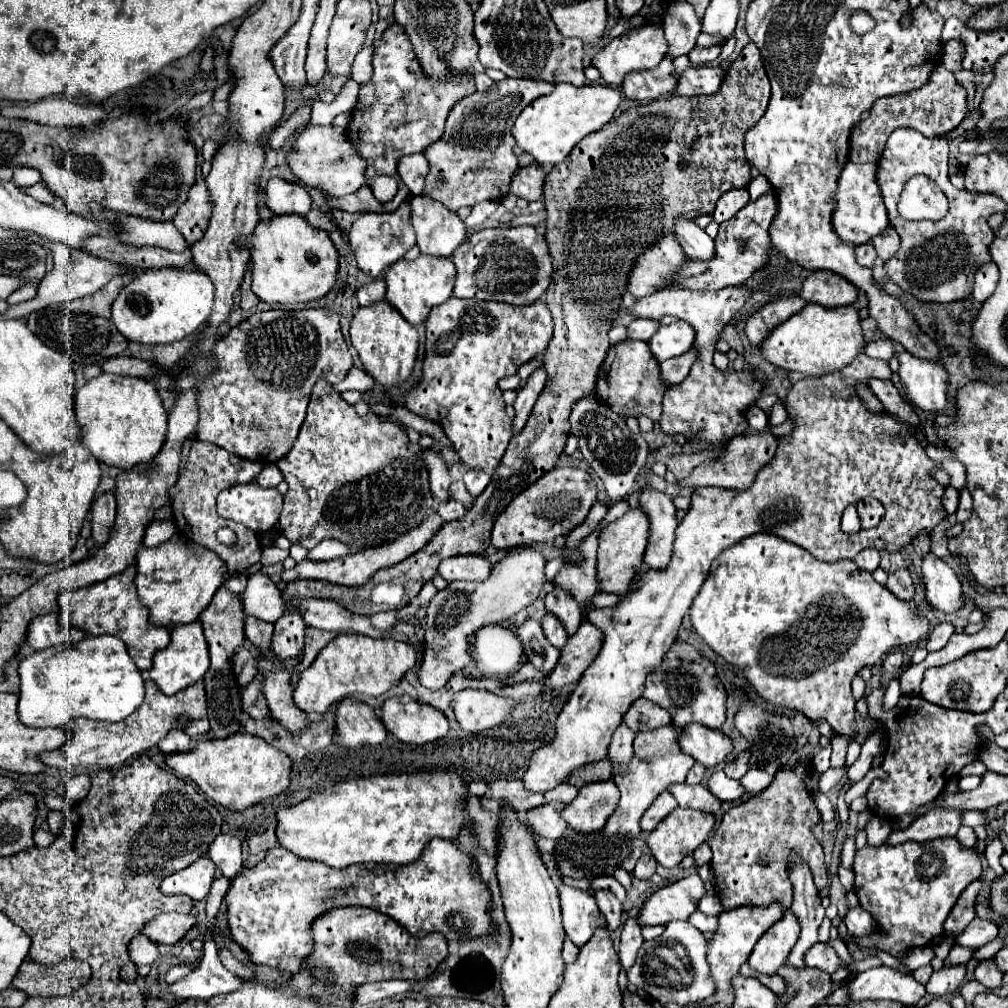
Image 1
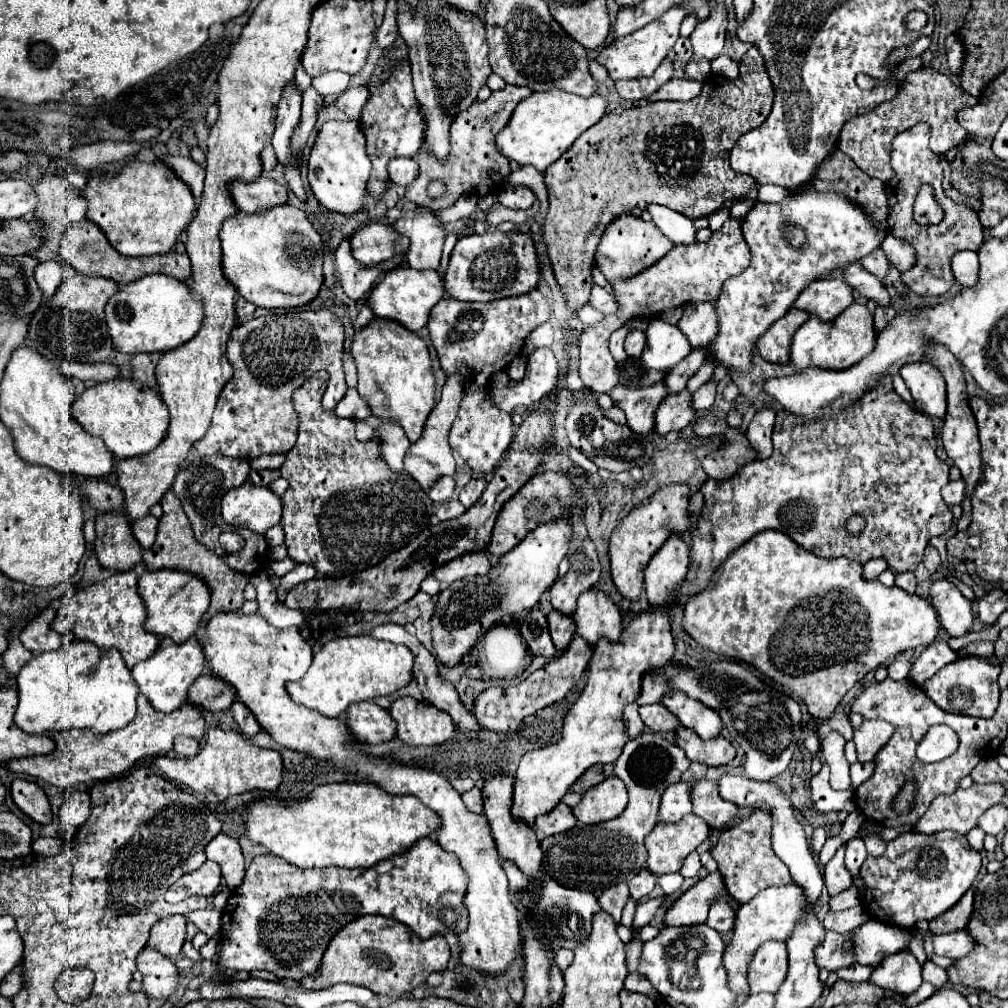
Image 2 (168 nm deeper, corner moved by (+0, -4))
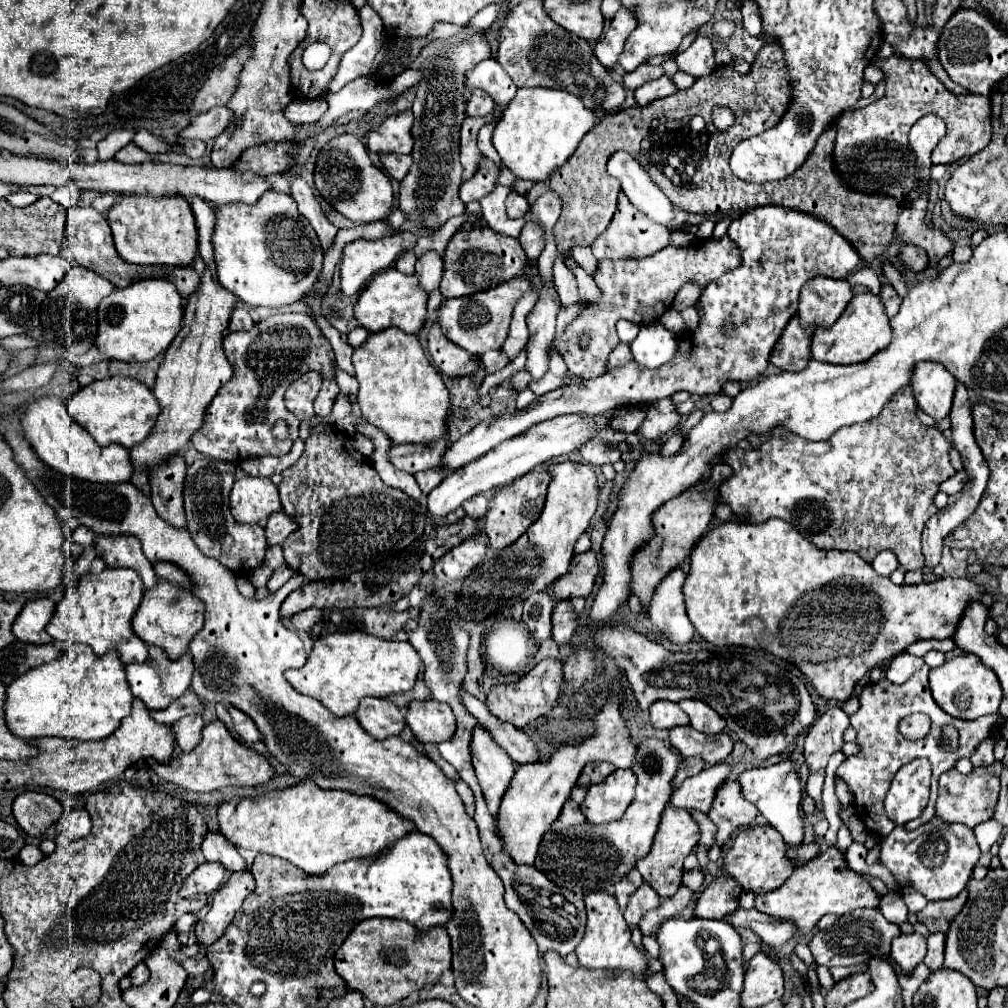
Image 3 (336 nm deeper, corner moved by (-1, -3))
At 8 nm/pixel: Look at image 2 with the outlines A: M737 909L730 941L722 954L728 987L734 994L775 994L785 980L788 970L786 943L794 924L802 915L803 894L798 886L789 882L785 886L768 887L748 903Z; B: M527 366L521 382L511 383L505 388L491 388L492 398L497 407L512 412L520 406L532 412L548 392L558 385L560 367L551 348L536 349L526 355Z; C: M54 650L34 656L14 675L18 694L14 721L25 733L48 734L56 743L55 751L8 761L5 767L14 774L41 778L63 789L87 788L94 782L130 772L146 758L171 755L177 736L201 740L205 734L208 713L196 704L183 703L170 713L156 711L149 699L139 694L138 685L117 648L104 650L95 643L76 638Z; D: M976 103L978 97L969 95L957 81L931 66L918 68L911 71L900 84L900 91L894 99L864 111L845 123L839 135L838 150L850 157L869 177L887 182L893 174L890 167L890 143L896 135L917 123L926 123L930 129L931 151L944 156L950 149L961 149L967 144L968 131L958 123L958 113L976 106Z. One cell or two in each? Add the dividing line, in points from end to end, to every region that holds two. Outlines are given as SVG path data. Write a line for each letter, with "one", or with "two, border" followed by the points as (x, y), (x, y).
A: two, border (783, 941), (768, 940), (763, 942), (753, 952), (747, 965), (747, 983), (750, 992)
B: one
C: two, border (138, 693), (134, 717), (117, 730), (98, 733), (85, 728), (47, 733)
D: one

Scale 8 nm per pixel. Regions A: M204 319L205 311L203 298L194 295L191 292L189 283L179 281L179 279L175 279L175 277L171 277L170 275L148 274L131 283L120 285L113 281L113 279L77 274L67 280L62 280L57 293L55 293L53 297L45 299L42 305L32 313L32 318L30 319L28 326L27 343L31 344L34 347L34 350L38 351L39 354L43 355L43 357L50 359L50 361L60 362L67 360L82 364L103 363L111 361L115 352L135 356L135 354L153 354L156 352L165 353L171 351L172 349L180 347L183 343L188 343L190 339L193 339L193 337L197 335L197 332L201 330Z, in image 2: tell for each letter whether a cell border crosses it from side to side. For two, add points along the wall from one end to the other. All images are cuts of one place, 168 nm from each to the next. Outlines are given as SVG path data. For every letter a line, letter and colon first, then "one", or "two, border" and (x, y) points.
A: two, border (121, 285), (103, 307), (106, 327), (111, 336), (112, 346), (116, 351)

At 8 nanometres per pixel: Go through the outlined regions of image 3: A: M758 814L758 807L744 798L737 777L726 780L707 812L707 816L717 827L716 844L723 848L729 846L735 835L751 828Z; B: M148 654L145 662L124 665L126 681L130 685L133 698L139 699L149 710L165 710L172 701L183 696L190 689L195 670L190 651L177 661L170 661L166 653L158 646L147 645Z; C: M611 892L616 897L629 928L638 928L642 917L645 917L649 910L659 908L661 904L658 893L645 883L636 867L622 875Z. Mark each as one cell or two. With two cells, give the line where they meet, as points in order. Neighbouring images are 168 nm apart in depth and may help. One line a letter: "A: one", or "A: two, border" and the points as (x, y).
A: one
B: one
C: two, border (645, 884), (628, 899), (624, 911)

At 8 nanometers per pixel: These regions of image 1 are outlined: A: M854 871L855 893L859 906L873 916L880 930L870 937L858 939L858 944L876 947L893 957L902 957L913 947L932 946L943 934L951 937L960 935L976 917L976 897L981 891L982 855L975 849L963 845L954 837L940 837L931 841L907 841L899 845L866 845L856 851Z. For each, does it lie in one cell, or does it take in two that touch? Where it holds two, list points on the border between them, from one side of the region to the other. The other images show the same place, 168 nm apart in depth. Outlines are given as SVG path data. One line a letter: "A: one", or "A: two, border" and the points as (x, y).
A: two, border (979, 879), (973, 880), (954, 902), (943, 922), (944, 933)

